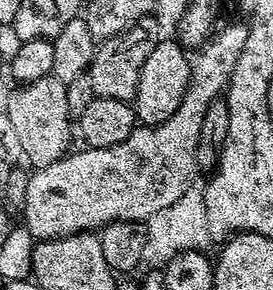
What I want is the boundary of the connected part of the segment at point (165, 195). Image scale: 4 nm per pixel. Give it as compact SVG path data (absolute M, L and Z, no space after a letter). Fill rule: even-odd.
M244 21L223 26L196 51L189 87L171 120L155 127L138 125L123 144L94 150L81 148L78 154L70 152L55 160L55 164L47 164L47 168L29 174L23 215L34 239L97 232L102 226L119 220L145 222L187 192L198 173L195 148L199 144L203 116L216 98L226 93L249 31Z

